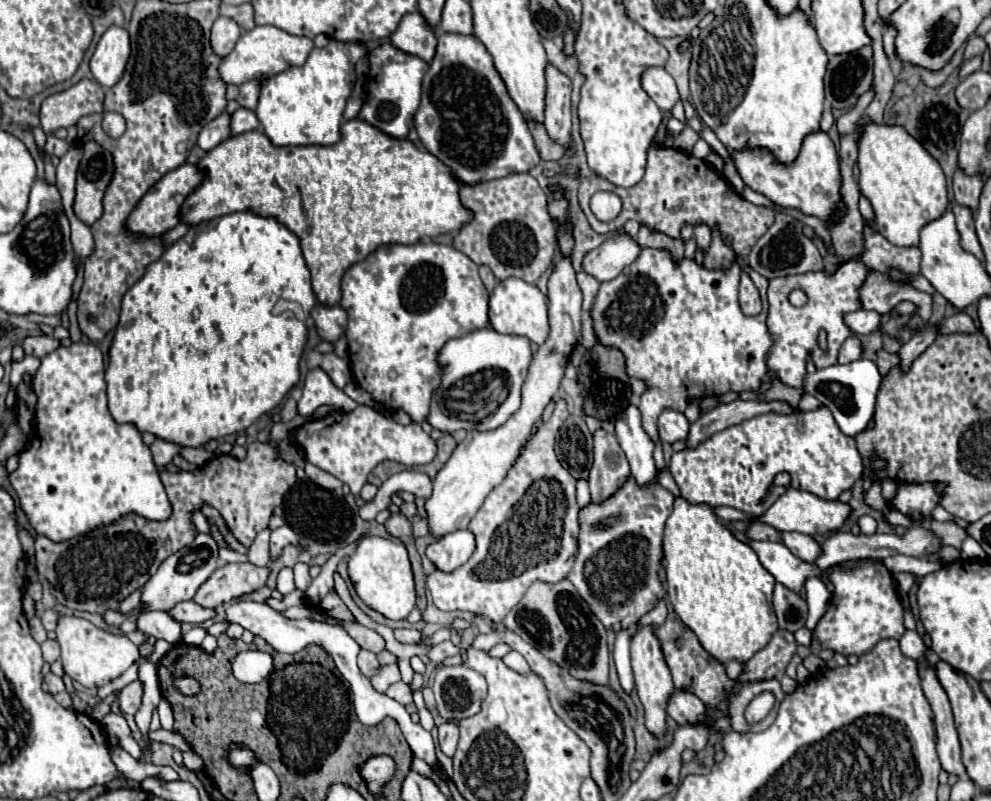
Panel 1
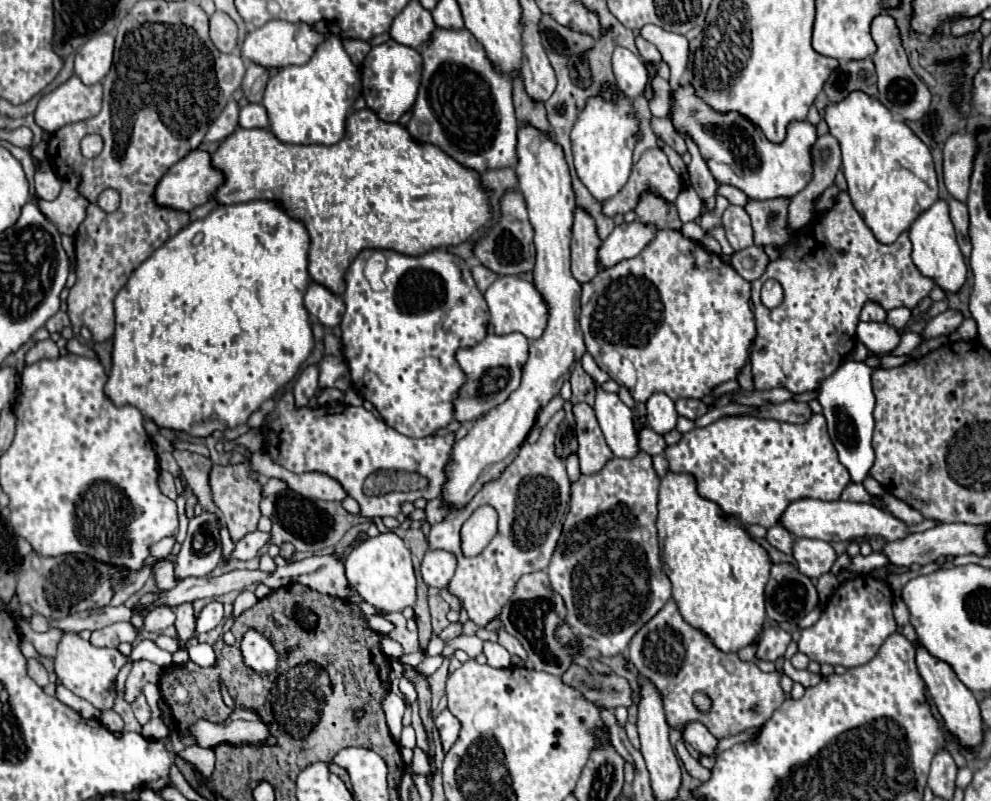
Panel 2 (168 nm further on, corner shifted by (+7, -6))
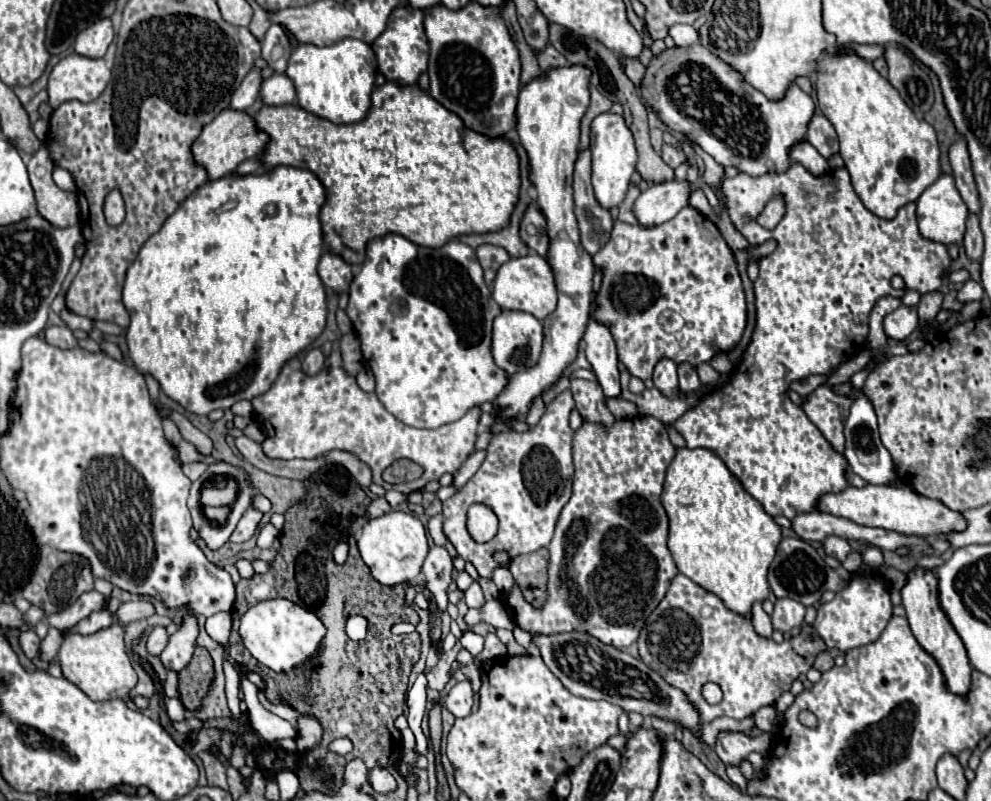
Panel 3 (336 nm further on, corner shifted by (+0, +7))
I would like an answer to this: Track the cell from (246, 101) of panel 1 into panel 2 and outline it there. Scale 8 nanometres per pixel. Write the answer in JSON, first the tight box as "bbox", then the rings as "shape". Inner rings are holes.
{"bbox":[242,64,270,102],"shape":[[[248,64],[246,76],[242,82],[242,90],[250,102],[260,102],[270,80],[270,68],[262,68],[260,64]]]}

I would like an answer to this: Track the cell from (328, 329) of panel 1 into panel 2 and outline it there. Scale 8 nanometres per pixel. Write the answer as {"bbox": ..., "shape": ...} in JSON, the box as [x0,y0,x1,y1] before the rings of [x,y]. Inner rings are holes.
{"bbox":[304,282,344,326],"shape":[[[318,282],[310,284],[304,296],[304,304],[306,304],[306,310],[310,314],[316,314],[316,318],[324,326],[338,326],[342,320],[342,312],[344,312],[342,298]]]}

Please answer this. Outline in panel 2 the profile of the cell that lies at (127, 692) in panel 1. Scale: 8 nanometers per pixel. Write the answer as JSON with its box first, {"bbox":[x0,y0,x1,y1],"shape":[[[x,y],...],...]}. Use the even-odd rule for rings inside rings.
{"bbox":[126,660,162,702],"shape":[[[138,660],[134,662],[130,674],[128,674],[128,680],[126,680],[126,700],[132,702],[144,688],[144,684],[148,682],[158,682],[162,676],[162,668],[156,666],[154,662],[150,660]],[[154,674],[156,674],[156,680],[154,680]]]}

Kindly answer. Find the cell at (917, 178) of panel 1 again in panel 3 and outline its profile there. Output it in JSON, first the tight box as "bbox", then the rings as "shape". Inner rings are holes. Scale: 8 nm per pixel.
{"bbox":[817,53,941,219],"shape":[[[847,53],[843,57],[825,55],[817,69],[817,99],[823,115],[833,123],[839,135],[839,155],[843,157],[845,167],[851,173],[855,193],[861,197],[863,205],[877,217],[893,219],[901,207],[917,201],[919,195],[939,179],[941,165],[935,129],[925,119],[915,117],[915,113],[905,105],[891,83],[881,77],[869,61],[859,59],[853,53]]]}

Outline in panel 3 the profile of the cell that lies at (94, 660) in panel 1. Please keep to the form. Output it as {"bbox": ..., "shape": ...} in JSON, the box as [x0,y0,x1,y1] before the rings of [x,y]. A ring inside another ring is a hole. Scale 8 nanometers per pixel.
{"bbox":[59,623,137,701],"shape":[[[119,623],[93,635],[69,633],[59,649],[59,665],[63,669],[63,677],[75,683],[93,701],[123,699],[137,683],[137,673],[131,667],[127,647],[123,641],[123,629]]]}

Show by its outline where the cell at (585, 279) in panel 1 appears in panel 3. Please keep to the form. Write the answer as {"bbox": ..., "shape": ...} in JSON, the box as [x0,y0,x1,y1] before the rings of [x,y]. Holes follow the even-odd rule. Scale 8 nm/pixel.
{"bbox":[573,153,613,255],"shape":[[[579,153],[573,179],[575,217],[579,221],[581,243],[589,255],[595,255],[607,241],[613,229],[611,213],[599,205],[591,185],[591,153]]]}

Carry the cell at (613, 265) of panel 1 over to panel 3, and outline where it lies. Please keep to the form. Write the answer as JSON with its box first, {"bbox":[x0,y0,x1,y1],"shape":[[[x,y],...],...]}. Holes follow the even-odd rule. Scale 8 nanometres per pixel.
{"bbox":[633,181,689,229],"shape":[[[669,181],[649,185],[645,193],[633,205],[633,215],[637,223],[645,229],[657,227],[669,219],[673,219],[679,209],[689,203],[689,183]]]}

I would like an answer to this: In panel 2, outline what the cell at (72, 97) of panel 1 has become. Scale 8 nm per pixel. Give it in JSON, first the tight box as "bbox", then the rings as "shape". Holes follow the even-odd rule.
{"bbox":[34,76,102,132],"shape":[[[70,76],[64,84],[44,94],[34,112],[36,124],[46,132],[56,132],[58,128],[92,118],[102,106],[102,84],[86,86],[78,76]]]}

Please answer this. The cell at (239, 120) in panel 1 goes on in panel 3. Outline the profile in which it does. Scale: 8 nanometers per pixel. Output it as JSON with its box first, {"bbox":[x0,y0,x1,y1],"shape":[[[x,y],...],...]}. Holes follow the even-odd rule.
{"bbox":[261,75,295,105],"shape":[[[273,75],[261,85],[261,101],[265,105],[291,105],[295,103],[293,83],[285,79],[285,75]]]}

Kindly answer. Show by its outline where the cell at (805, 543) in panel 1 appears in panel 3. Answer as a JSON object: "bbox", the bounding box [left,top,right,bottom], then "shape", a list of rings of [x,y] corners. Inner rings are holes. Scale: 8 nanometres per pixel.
{"bbox":[823,535,851,561],"shape":[[[829,535],[827,539],[823,539],[823,549],[827,555],[843,561],[847,557],[847,553],[851,551],[851,545],[847,539],[841,539],[841,537],[835,537],[835,535]]]}

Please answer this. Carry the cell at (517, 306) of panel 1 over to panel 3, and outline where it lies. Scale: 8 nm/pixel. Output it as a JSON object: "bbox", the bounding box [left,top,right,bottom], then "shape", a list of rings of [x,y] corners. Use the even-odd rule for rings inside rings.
{"bbox":[493,255,557,321],"shape":[[[527,255],[519,259],[509,259],[503,263],[493,281],[493,299],[505,311],[525,311],[543,321],[557,307],[557,291],[553,281],[553,271],[541,255]]]}

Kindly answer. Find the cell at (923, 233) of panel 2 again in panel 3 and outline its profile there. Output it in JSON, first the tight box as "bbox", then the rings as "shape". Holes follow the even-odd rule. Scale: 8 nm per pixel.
{"bbox":[917,175,969,245],"shape":[[[941,175],[931,187],[923,191],[923,195],[917,199],[917,223],[921,237],[943,243],[943,245],[959,245],[965,237],[965,219],[969,211],[963,203],[959,191],[955,189],[955,181],[951,175]]]}

